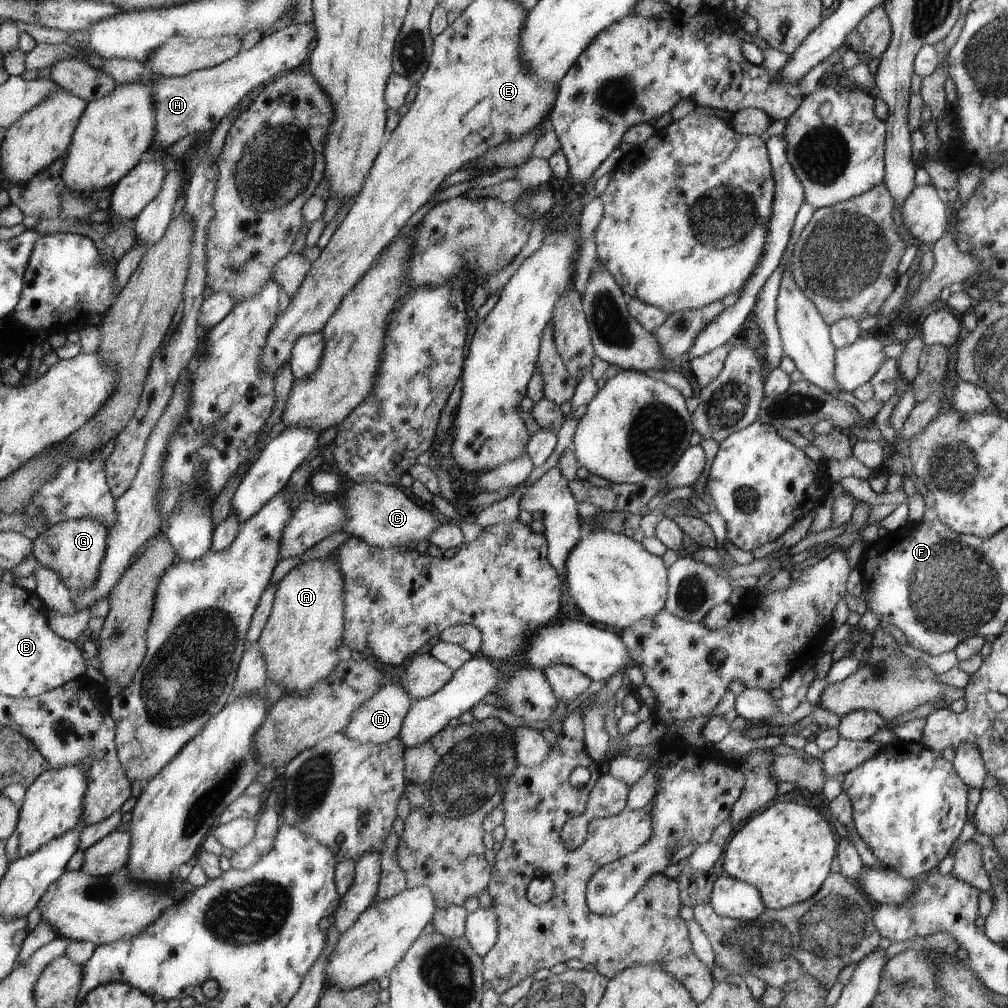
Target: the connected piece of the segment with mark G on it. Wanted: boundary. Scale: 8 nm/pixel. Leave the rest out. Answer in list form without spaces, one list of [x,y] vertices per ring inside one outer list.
[[[92,518],[65,520],[50,526],[46,532],[37,536],[33,541],[33,555],[40,567],[58,572],[62,584],[75,597],[77,592],[86,592],[86,588],[94,588],[94,584],[97,583],[98,575],[101,574],[101,563],[104,562],[105,551],[108,550],[108,536],[109,529],[98,520],[92,520]]]

